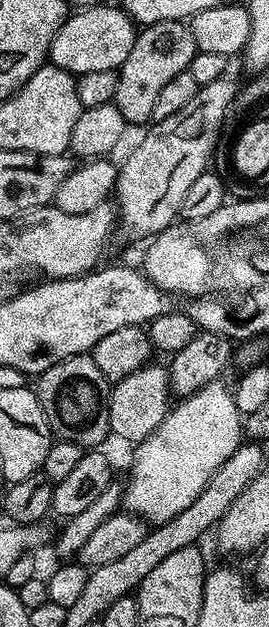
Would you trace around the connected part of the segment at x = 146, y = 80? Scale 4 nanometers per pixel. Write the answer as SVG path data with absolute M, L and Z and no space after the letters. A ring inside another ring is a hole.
M168 19L162 23L142 26L138 30L135 45L131 49L131 53L127 53L127 61L123 61L123 65L117 71L119 85L115 89L115 97L112 102L113 106L117 107L119 113L125 118L126 124L133 125L133 123L145 122L148 124L152 120L155 101L159 97L163 85L167 85L167 81L171 81L171 77L189 70L189 63L197 52L197 46L190 37L189 30L184 22Z

